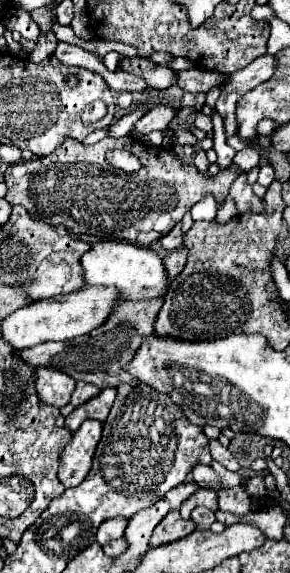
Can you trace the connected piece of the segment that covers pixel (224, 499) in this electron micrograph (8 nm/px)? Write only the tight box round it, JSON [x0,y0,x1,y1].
[216,485,252,517]

